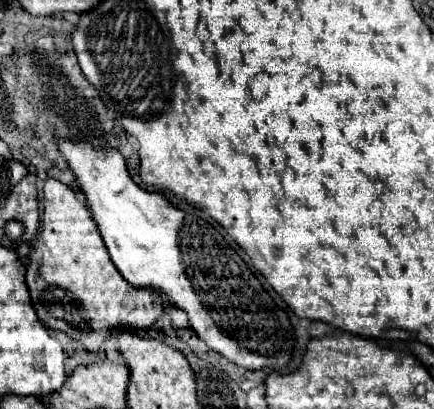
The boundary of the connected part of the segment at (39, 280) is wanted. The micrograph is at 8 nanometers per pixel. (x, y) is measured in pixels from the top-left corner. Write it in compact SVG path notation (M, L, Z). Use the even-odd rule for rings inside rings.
M47 179L43 205L41 231L33 239L25 273L37 315L49 321L53 317L101 317L111 327L133 325L135 329L149 329L139 321L139 307L143 307L139 289L131 287L113 267L95 221L75 189L57 179Z

